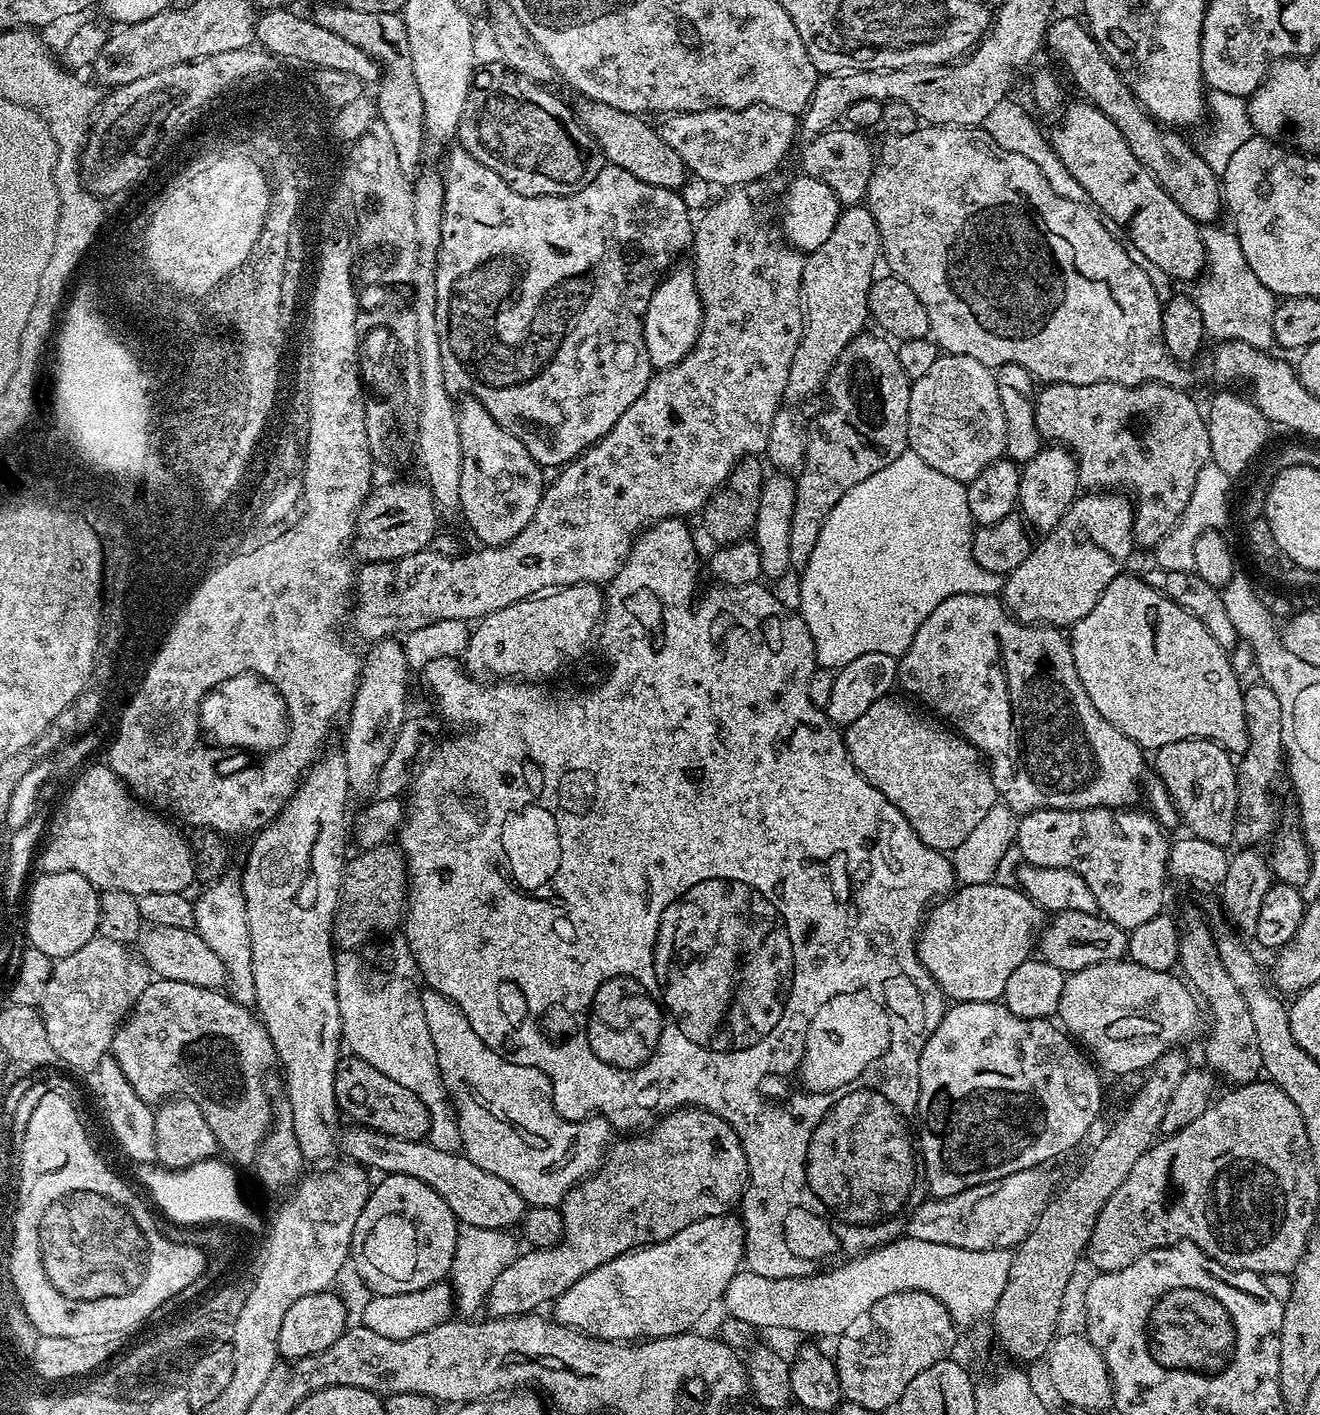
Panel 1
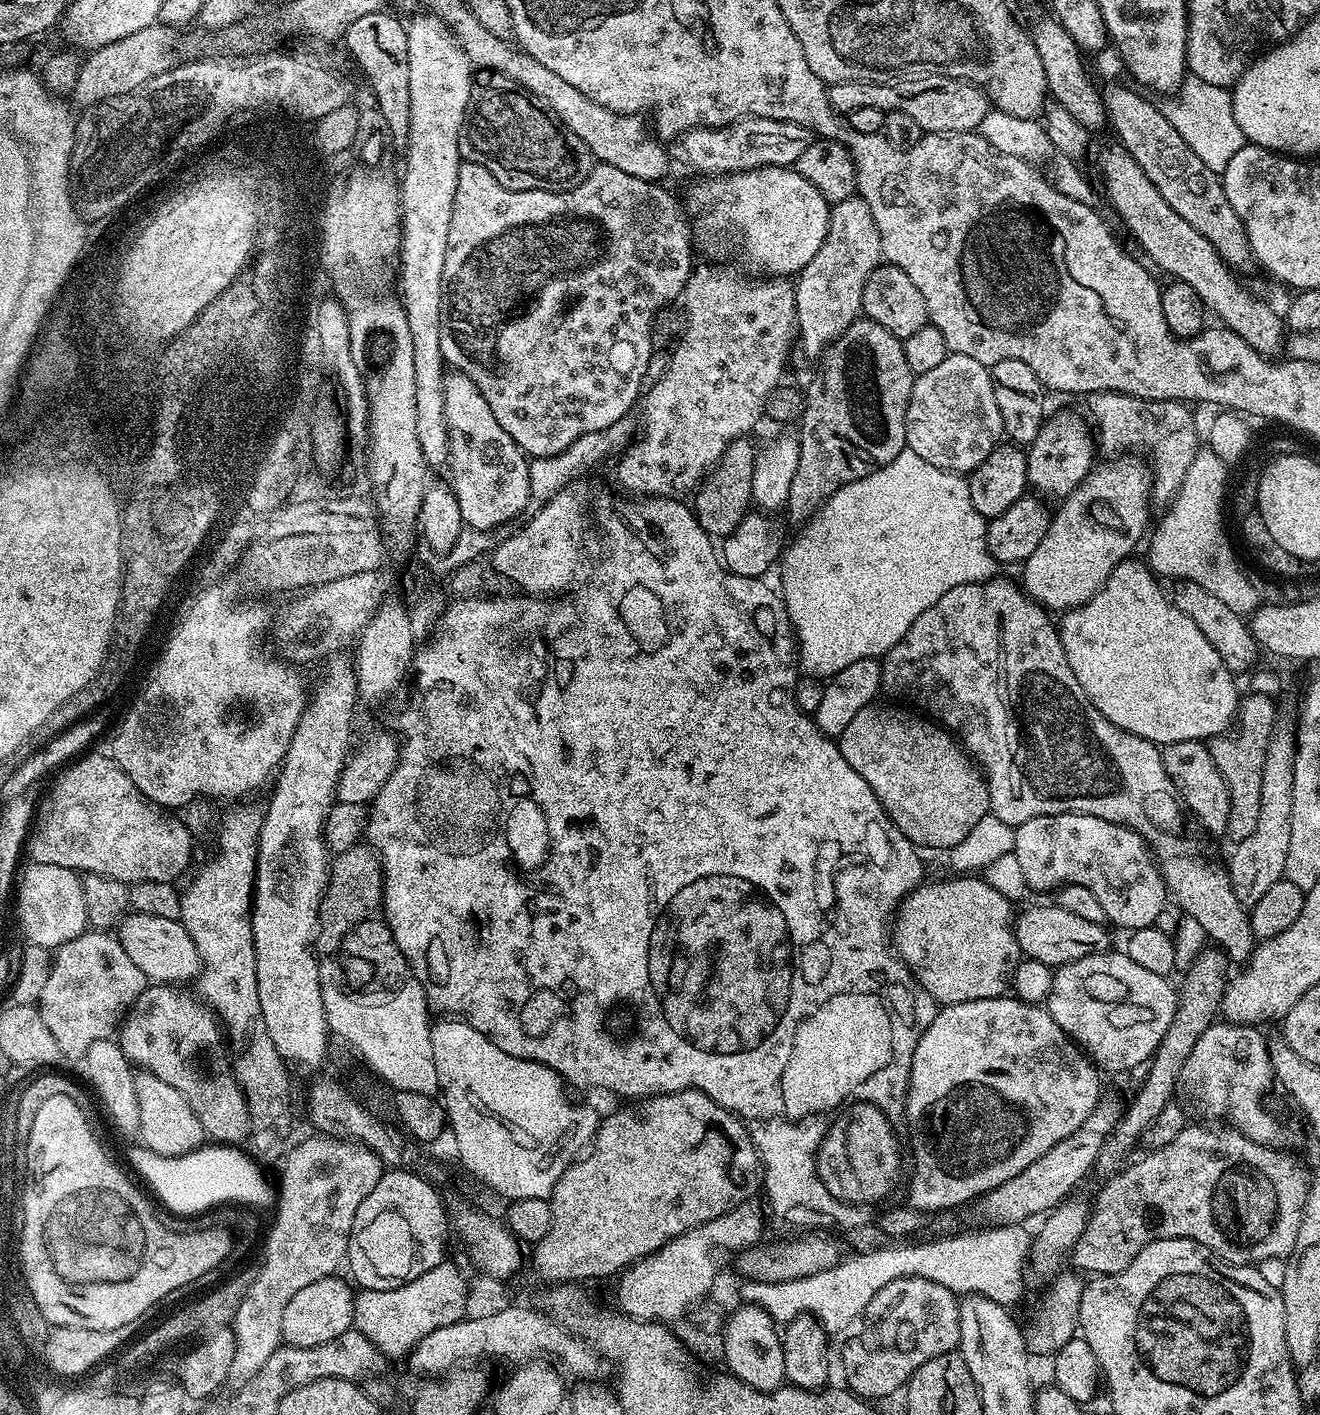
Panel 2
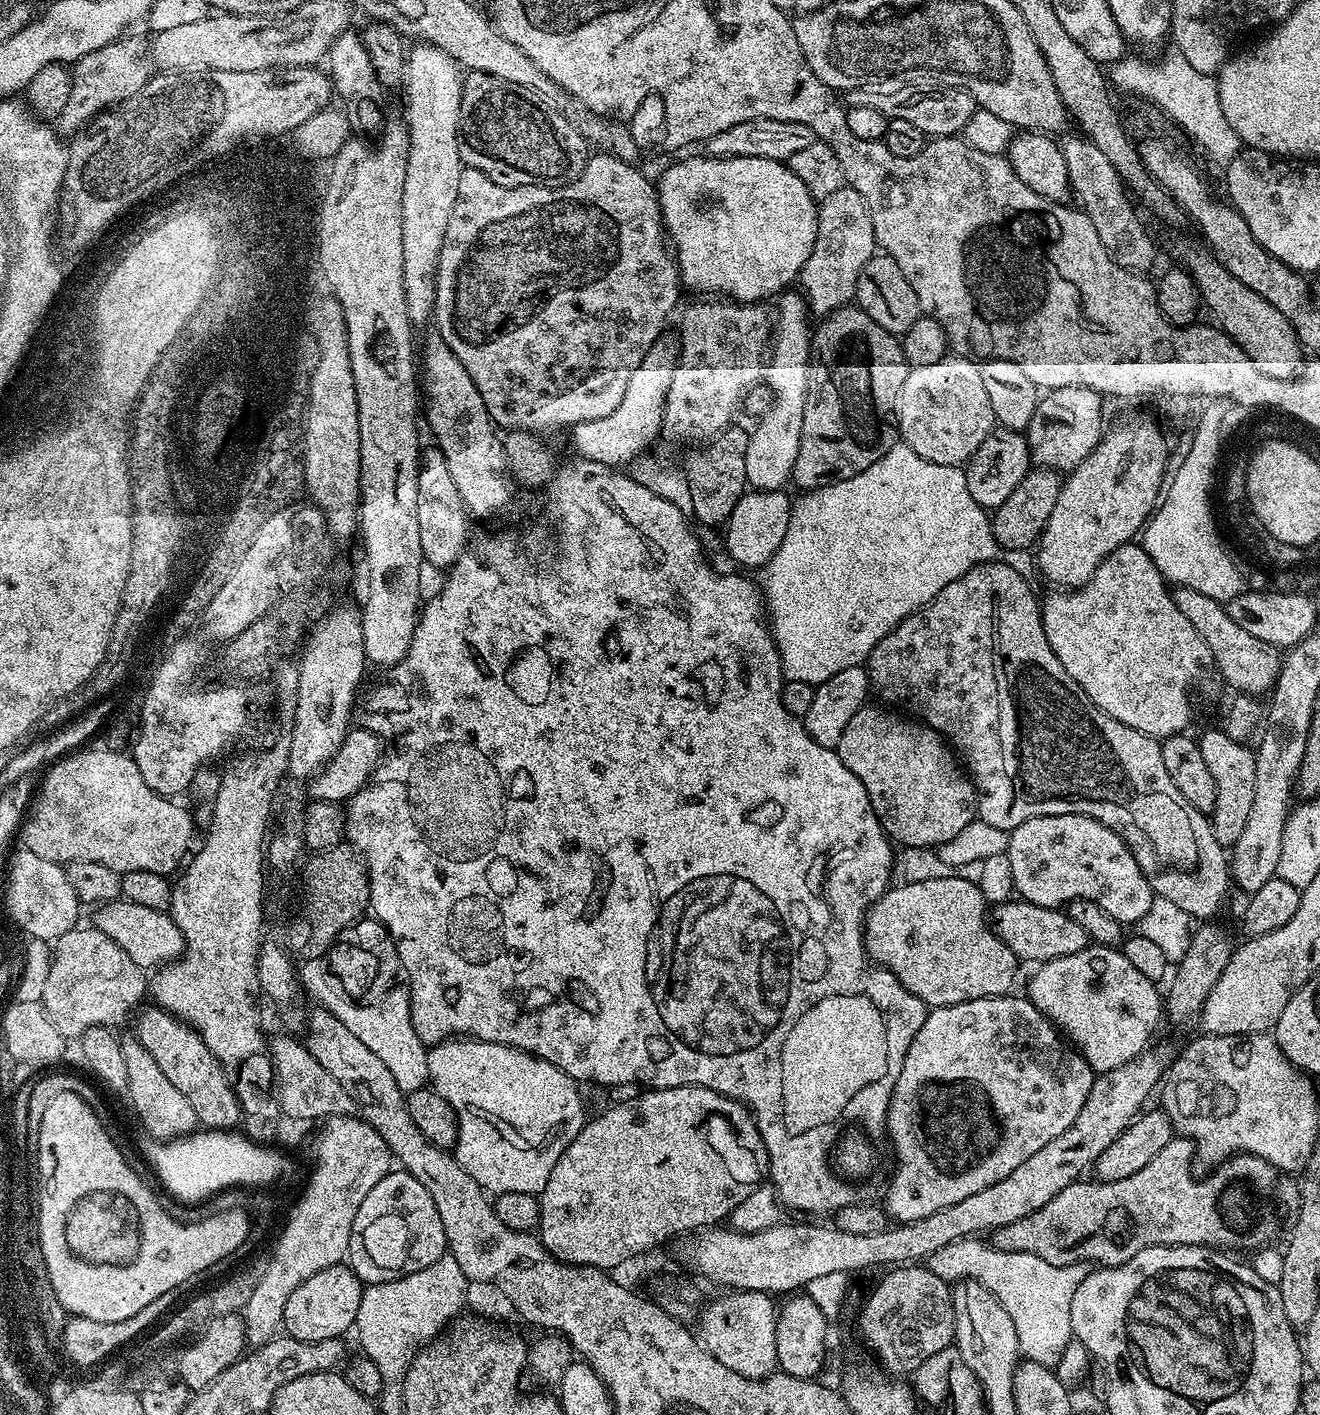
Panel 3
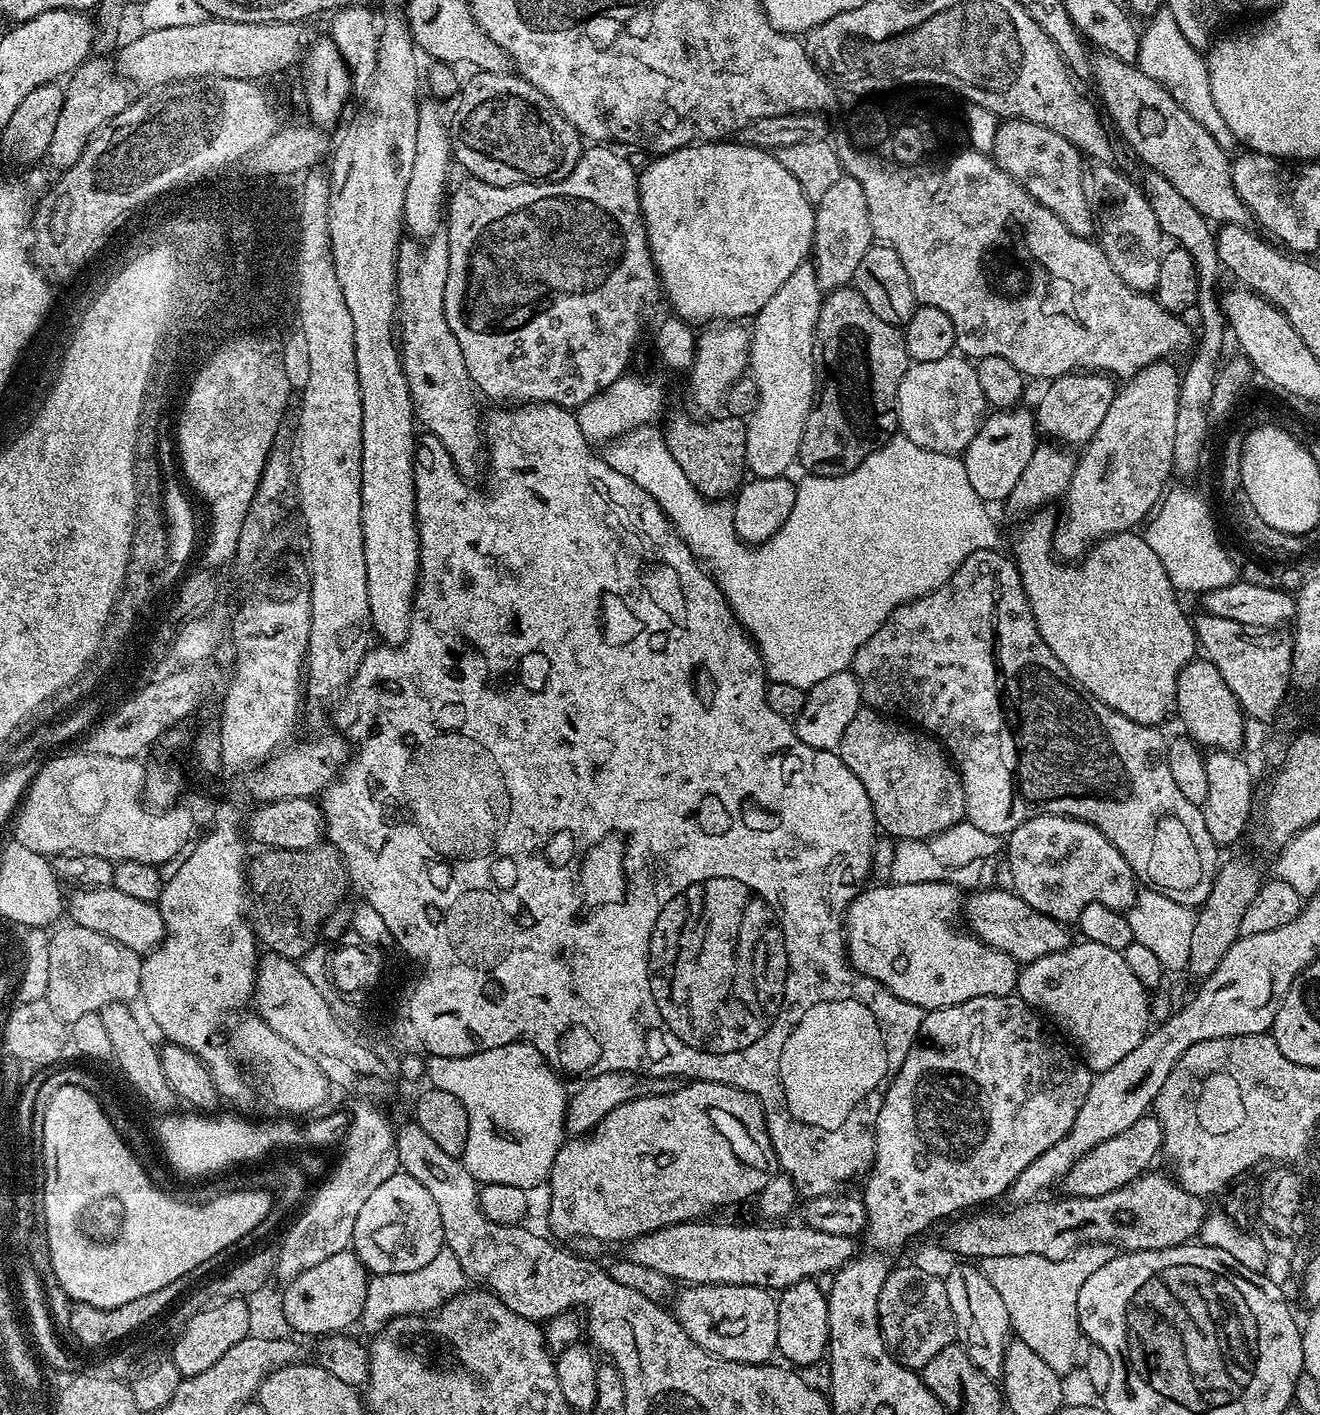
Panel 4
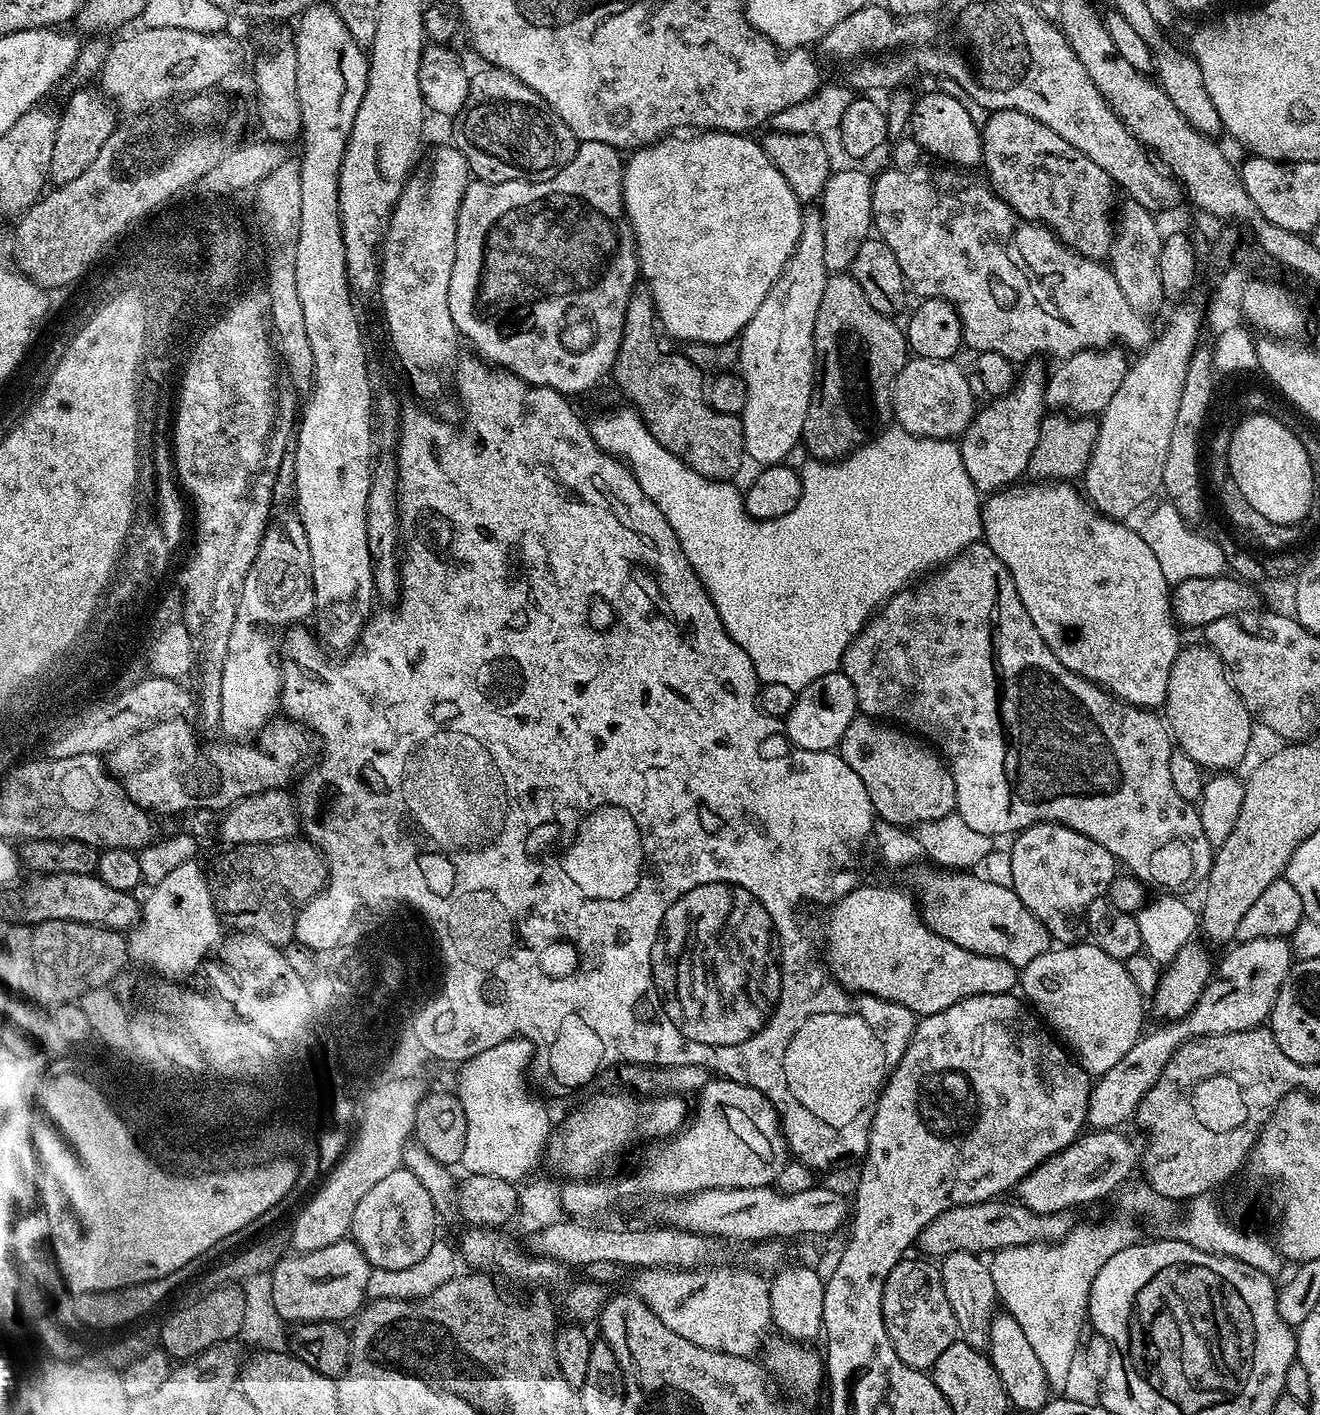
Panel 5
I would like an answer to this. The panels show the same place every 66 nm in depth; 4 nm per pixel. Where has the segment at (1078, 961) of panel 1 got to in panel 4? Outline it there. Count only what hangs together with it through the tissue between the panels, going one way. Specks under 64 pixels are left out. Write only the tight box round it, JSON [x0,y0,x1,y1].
[962,886,1070,965]

